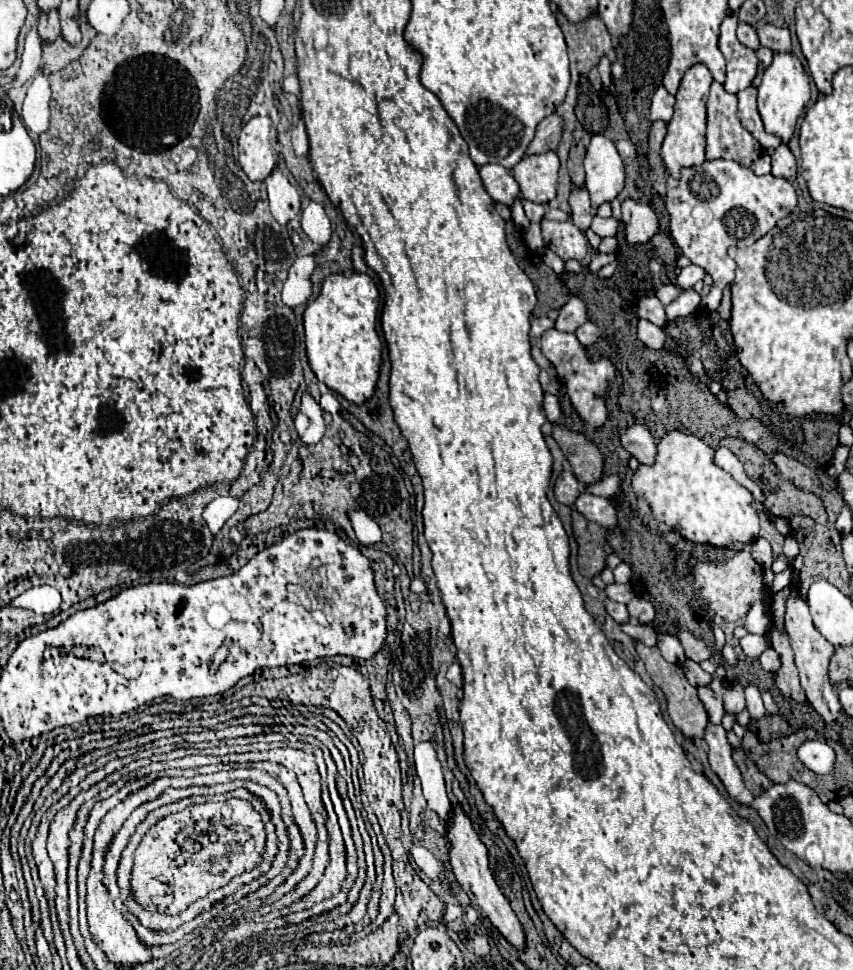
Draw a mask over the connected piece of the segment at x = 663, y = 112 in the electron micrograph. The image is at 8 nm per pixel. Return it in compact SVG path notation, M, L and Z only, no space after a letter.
M659 86L655 90L655 94L653 94L651 118L653 120L665 120L665 122L669 122L671 116L673 116L673 104L675 104L675 96L671 96L665 86Z

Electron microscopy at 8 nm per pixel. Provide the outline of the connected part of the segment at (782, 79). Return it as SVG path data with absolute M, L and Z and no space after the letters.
M791 52L775 54L771 66L763 76L761 86L757 88L757 110L761 114L765 130L769 134L779 136L783 144L789 144L797 126L797 118L801 116L807 102L809 102L809 76L803 70L801 62Z

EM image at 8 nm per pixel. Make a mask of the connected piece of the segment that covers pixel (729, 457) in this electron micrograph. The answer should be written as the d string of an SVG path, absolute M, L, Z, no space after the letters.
M723 446L715 448L713 462L715 462L717 466L721 466L723 470L727 470L727 472L729 472L741 486L745 486L749 492L761 492L759 486L757 486L753 480L749 480L749 476L745 474L741 462L731 454L731 450L727 450L727 448L723 448Z

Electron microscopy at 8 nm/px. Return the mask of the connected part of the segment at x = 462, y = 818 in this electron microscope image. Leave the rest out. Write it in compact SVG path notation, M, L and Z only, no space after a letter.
M459 806L453 808L451 814L451 828L445 834L449 846L451 846L451 866L453 866L453 874L457 878L457 882L461 884L461 888L465 890L465 894L469 896L469 900L479 908L481 916L487 918L501 934L503 938L517 950L525 950L525 932L523 926L519 922L519 918L515 916L515 912L509 906L509 900L503 896L503 892L499 890L491 870L489 870L489 860L487 860L487 848L485 844L479 840L479 836L475 834L469 818L463 814L463 810Z

